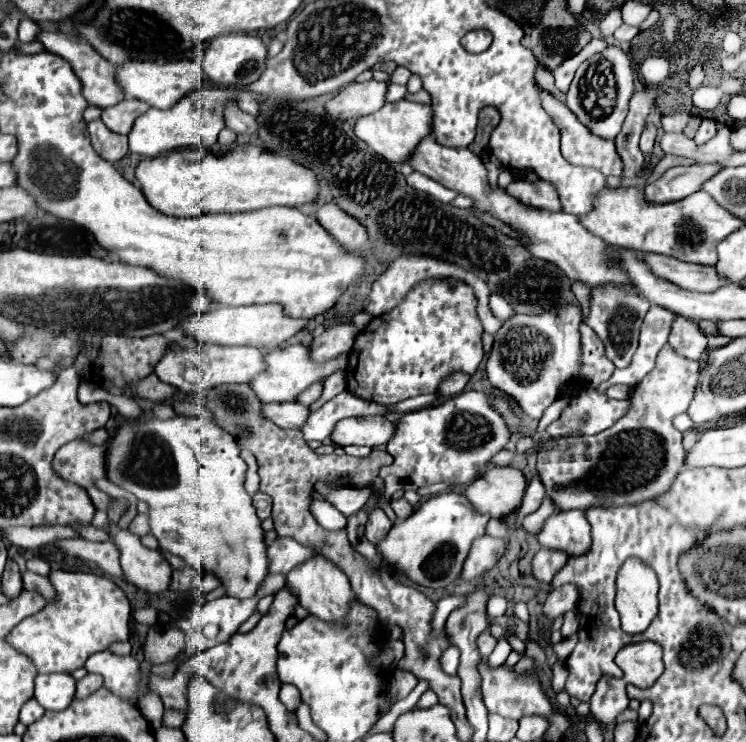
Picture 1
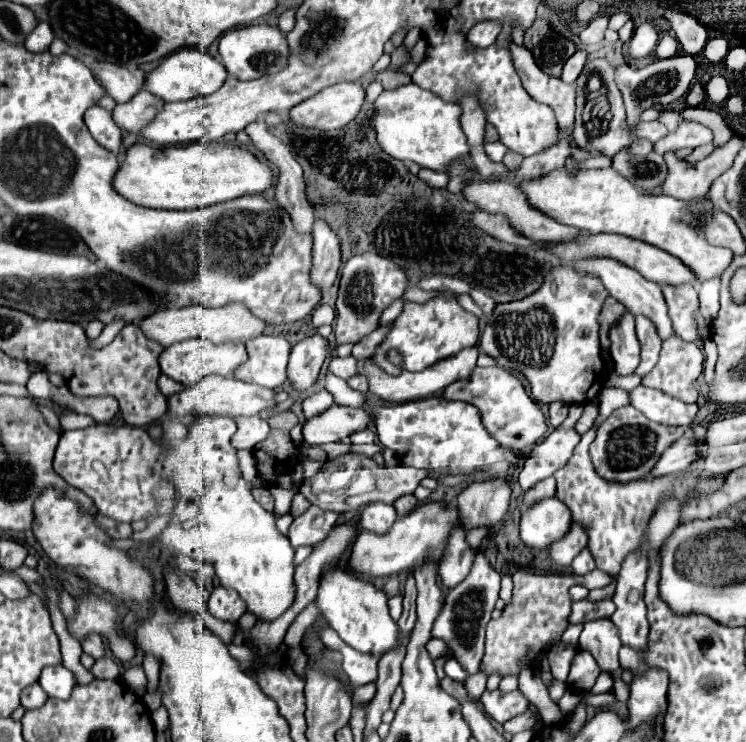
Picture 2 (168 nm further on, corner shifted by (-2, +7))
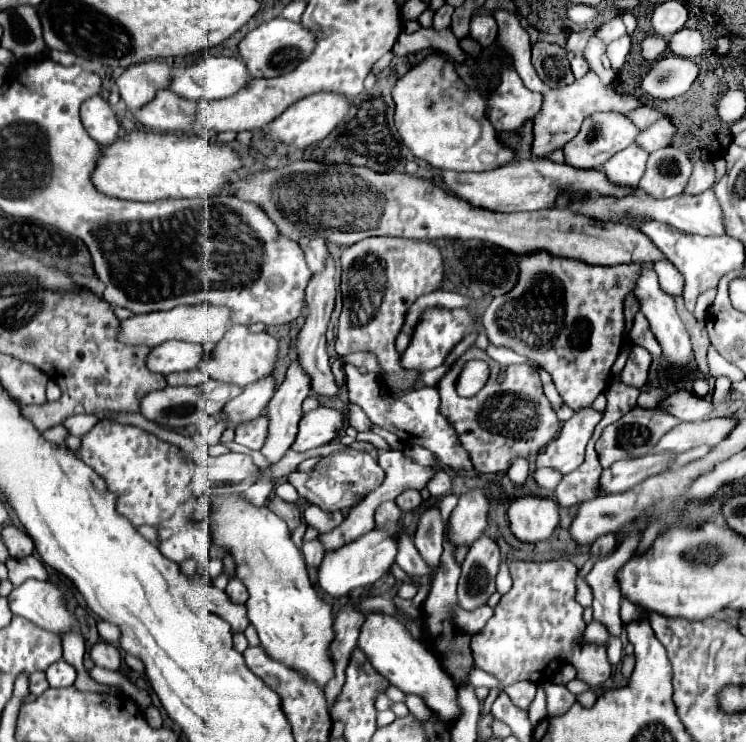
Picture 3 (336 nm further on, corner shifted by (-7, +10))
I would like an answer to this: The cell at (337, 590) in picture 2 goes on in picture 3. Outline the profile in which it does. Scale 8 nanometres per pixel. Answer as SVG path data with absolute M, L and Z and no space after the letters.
M367 613L367 621L361 627L361 635L359 635L359 647L367 653L367 657L371 659L373 667L385 675L395 687L399 687L405 695L413 693L417 697L423 699L423 703L443 721L447 723L455 723L461 719L463 709L457 701L457 687L453 685L453 681L447 677L447 673L439 667L437 657L433 655L433 651L423 645L421 641L413 639L409 635L409 631L391 615L385 613Z

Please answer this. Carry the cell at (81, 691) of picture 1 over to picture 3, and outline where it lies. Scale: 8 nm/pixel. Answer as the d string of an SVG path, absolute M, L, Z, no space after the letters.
M99 641L97 645L91 647L91 661L97 665L97 667L103 667L103 669L111 669L111 671L119 671L119 665L121 665L121 653L115 645L111 643L105 643L105 641Z

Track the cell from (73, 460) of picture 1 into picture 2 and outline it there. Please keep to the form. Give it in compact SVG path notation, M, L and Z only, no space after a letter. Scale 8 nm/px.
M88 426L62 434L54 454L54 472L70 486L88 494L100 514L118 522L146 520L156 506L152 492L158 480L152 476L152 466L158 454L160 446L144 428Z

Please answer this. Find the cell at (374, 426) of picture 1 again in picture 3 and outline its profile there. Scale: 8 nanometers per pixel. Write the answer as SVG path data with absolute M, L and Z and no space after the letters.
M317 407L305 413L299 421L299 433L295 443L291 445L293 451L309 451L313 447L331 443L337 439L343 427L343 415L331 407Z

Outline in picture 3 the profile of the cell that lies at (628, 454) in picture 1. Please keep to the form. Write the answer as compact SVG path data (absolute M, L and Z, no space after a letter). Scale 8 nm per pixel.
M633 407L629 413L625 413L619 421L611 423L609 427L603 429L603 435L597 441L597 455L603 467L613 465L615 461L621 459L633 459L633 457L643 457L651 453L651 449L657 445L657 441L675 425L679 425L679 419L667 413L665 409L653 407L653 409L643 409L643 407Z

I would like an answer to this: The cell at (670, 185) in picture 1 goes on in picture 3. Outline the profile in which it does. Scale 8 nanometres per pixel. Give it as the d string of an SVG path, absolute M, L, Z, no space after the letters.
M697 161L685 193L687 195L699 195L699 193L707 191L713 183L715 183L715 167L711 165L711 161Z

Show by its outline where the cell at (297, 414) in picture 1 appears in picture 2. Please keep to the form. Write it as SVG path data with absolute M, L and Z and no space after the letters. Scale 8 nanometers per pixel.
M206 376L196 386L184 388L182 392L168 398L168 412L172 416L184 414L210 414L210 416L256 416L262 410L270 410L276 406L274 390L262 388L256 384L246 384L236 378L222 378L222 376Z

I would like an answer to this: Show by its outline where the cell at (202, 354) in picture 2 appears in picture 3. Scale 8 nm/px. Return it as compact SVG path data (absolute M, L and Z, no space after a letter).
M167 341L149 351L145 365L153 373L169 375L179 371L199 369L203 357L205 357L203 345L193 345L185 341Z

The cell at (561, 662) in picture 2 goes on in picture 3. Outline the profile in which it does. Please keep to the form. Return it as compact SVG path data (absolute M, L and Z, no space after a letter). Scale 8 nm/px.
M591 621L591 623L587 625L587 629L585 629L585 639L587 639L587 641L595 641L595 643L607 643L609 631L605 629L603 623Z

